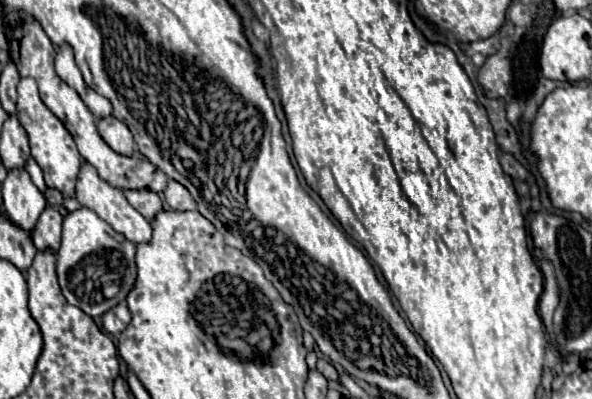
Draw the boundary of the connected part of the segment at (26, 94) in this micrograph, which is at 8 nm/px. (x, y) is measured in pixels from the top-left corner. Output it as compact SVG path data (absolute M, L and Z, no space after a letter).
M32 77L20 79L18 83L18 101L16 101L18 109L16 109L16 117L20 121L20 125L26 129L28 139L30 139L30 149L32 149L32 157L36 159L36 163L40 165L40 169L44 171L44 179L48 187L56 187L58 191L62 191L66 197L74 197L74 187L76 187L76 175L78 169L82 165L82 157L76 149L76 143L72 139L72 135L66 131L66 127L62 125L62 121L42 103L40 95L38 95L38 87L36 81Z

